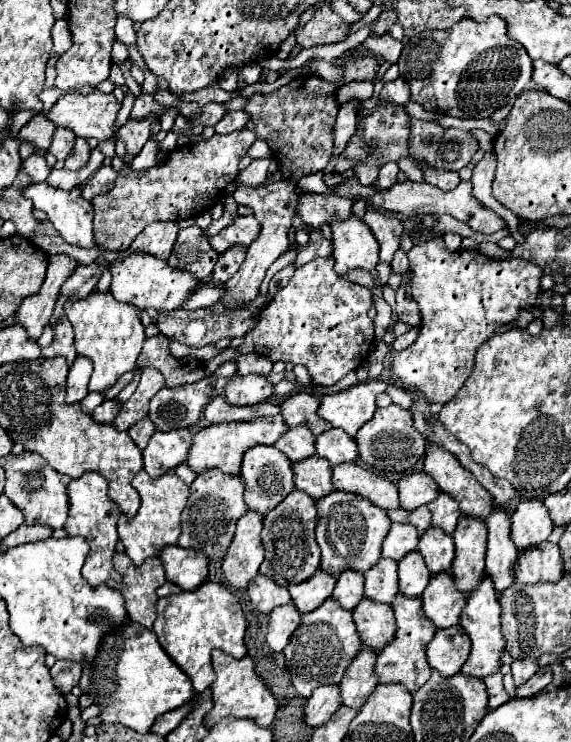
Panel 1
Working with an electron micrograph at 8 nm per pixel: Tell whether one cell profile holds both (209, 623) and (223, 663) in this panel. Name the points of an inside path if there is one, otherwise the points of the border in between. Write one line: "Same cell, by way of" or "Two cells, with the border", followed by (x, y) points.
Two cells, with the border (209, 691), (211, 684), (216, 680), (216, 674), (212, 665), (213, 650), (222, 650), (236, 659), (246, 658), (248, 655)

